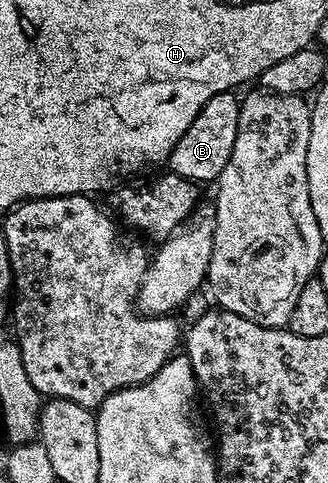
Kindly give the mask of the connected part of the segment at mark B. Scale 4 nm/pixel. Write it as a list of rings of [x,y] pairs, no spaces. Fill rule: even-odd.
[[[228,90],[219,96],[211,96],[211,100],[207,100],[207,104],[199,108],[195,120],[191,120],[187,132],[179,136],[175,148],[167,159],[168,169],[194,184],[216,183],[223,168],[227,168],[227,160],[231,160],[231,152],[235,148],[235,136],[239,132],[240,111],[241,98],[234,91]]]

